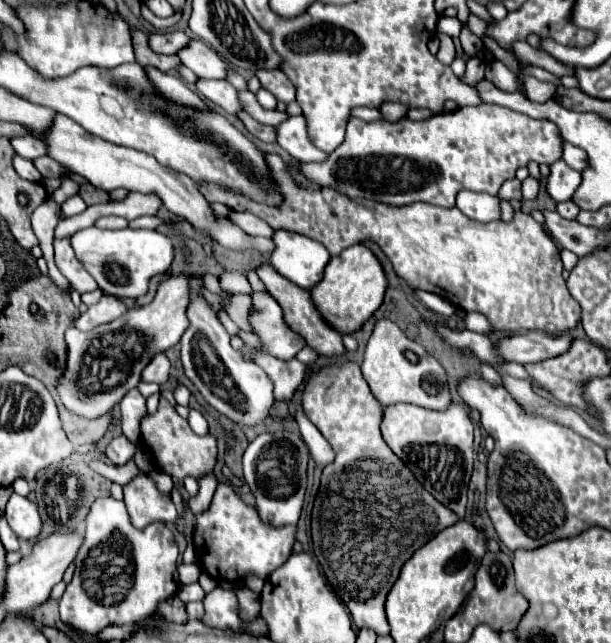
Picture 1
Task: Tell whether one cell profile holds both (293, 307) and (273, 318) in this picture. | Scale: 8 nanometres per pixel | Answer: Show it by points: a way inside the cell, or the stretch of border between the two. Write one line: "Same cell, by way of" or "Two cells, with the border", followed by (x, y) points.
Two cells, with the border (270, 294), (282, 306), (288, 325), (296, 333), (305, 337), (307, 346)

